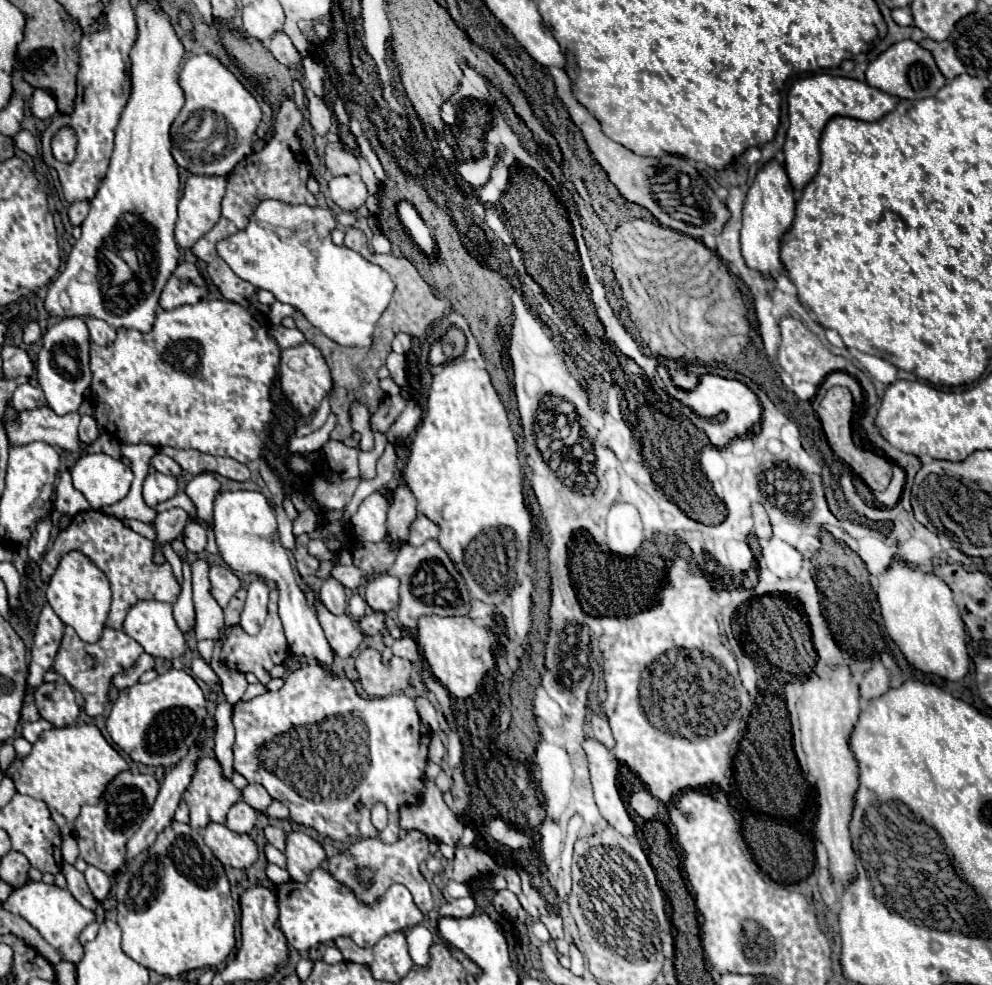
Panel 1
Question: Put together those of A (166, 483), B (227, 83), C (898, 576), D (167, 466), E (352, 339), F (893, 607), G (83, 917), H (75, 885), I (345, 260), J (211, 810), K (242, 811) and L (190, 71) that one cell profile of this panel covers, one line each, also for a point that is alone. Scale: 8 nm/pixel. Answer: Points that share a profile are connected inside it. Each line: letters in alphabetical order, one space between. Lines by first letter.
A
B L
C F
D
E I
G
H
J
K

